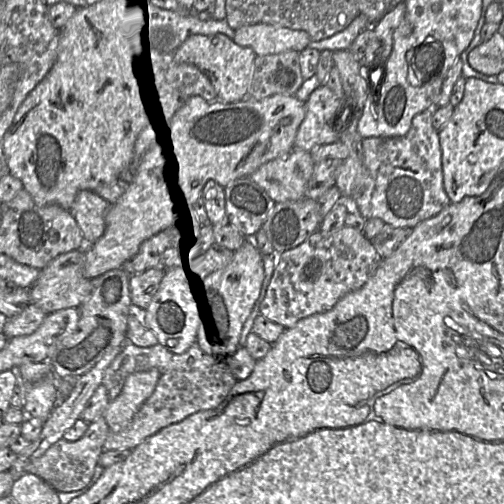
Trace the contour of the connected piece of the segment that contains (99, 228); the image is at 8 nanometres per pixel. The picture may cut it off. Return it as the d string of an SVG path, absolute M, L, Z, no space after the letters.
M91 190L77 193L70 209L86 245L95 243L105 231L105 215L110 203Z

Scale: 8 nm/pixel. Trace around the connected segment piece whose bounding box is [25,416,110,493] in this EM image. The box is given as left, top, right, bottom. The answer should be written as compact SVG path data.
M100 416L88 423L88 428L80 439L57 441L41 456L33 459L25 468L25 471L38 476L57 492L66 493L80 490L93 476L99 456L104 451L103 444L109 432L107 422L103 416Z

